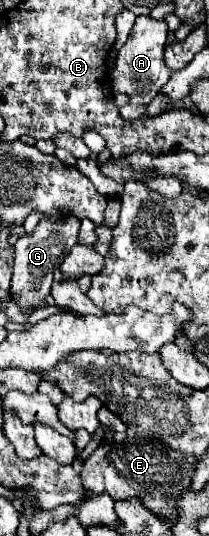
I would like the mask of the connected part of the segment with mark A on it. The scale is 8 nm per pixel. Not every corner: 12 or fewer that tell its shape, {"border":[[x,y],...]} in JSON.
{"border":[[138,16],[110,74],[130,104],[148,106],[172,76],[168,26]]}

